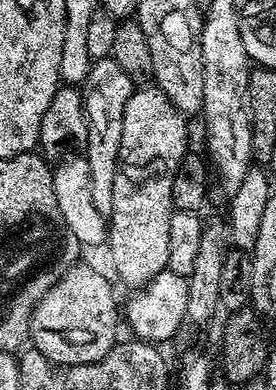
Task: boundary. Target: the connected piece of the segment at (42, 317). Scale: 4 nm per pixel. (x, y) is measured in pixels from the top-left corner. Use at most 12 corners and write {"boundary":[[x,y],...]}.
{"boundary":[[76,264],[31,317],[29,342],[56,366],[101,360],[121,306]]}

